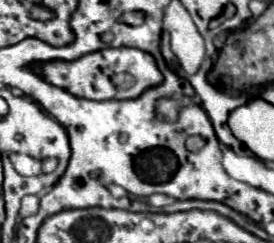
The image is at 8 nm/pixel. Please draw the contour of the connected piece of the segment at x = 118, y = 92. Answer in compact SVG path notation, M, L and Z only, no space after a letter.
M130 47L118 49L100 49L88 55L82 55L74 61L46 61L46 63L32 63L32 71L40 75L44 81L76 95L82 99L134 99L142 95L148 87L154 87L162 81L162 73L156 67L156 61L150 53Z

